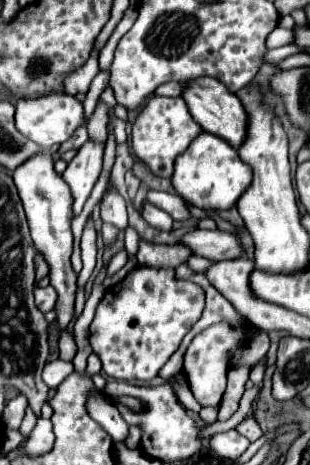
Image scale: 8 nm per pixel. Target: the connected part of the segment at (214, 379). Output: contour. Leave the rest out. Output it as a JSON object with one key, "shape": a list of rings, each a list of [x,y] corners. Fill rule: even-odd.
{"shape":[[[218,323],[212,325],[208,329],[204,329],[200,335],[196,335],[184,355],[184,373],[188,379],[188,385],[196,397],[196,401],[202,407],[216,407],[224,395],[226,389],[226,363],[228,363],[228,351],[242,347],[248,339],[250,327],[242,325],[242,327],[232,327],[228,323]]]}

